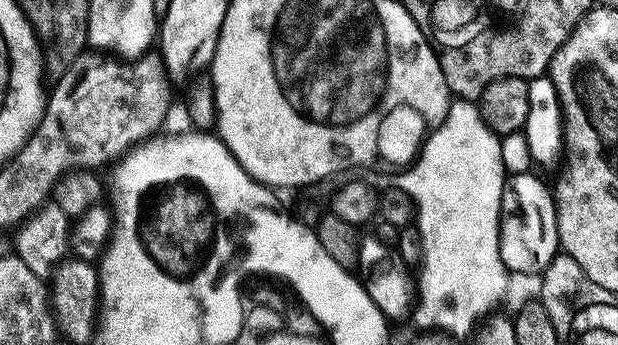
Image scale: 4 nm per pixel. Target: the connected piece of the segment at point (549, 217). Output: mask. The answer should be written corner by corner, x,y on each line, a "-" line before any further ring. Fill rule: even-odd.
534,172
510,174
502,187
502,217
498,231
498,251
507,271
518,274
541,275
547,264
559,253
558,211
554,209
554,196
549,185
545,186

